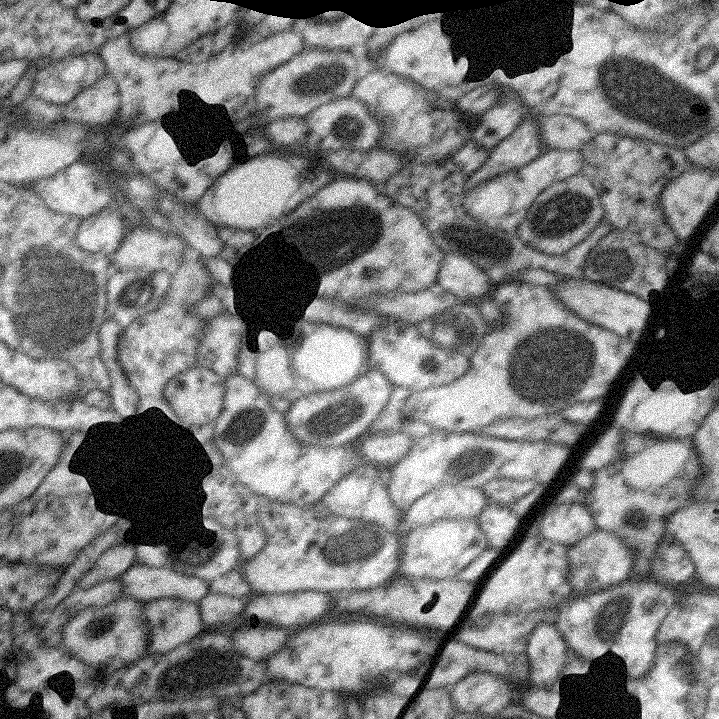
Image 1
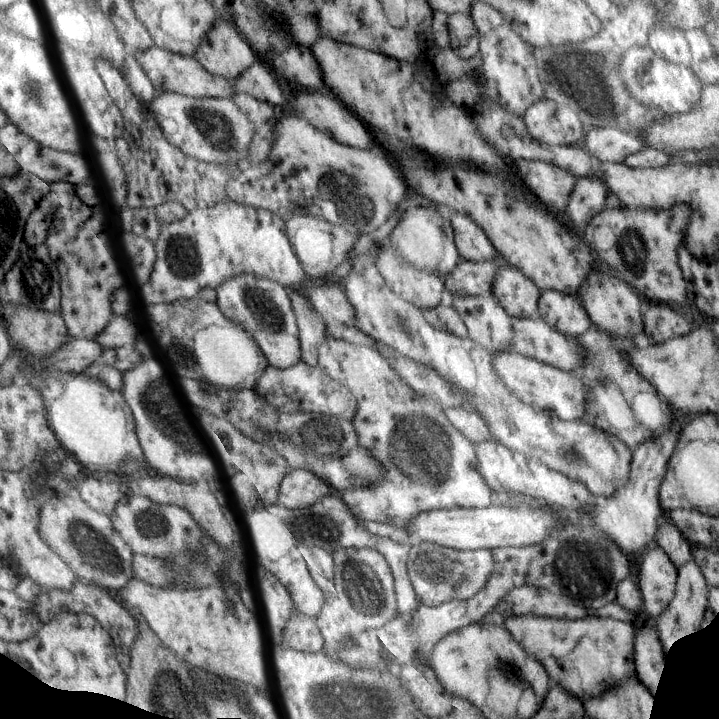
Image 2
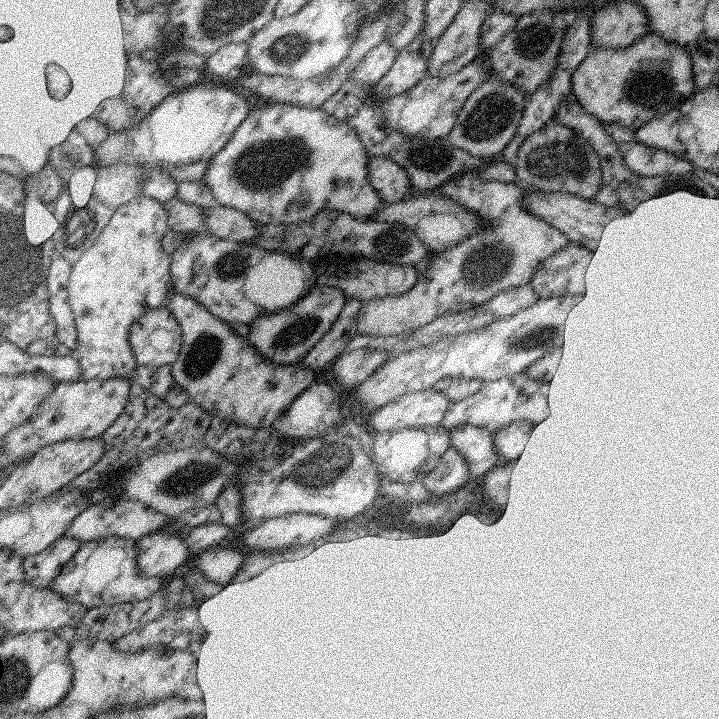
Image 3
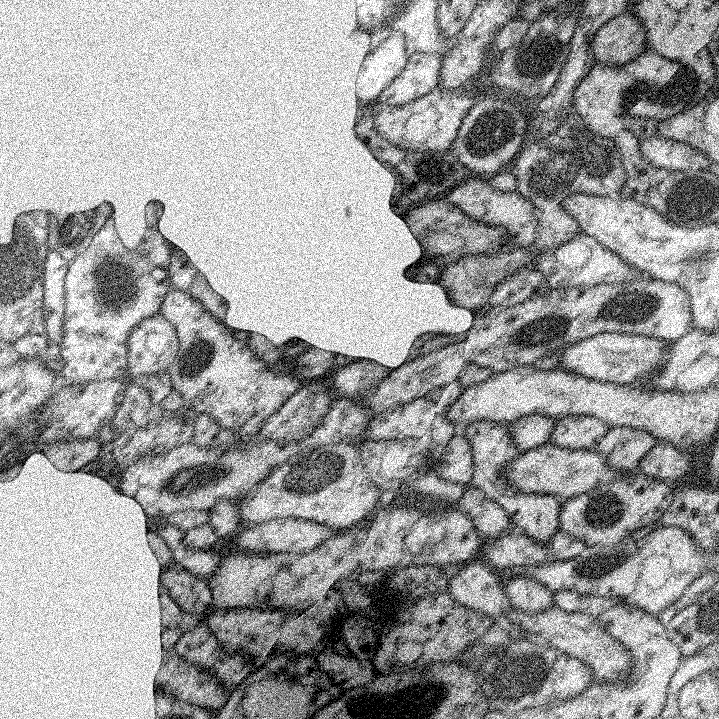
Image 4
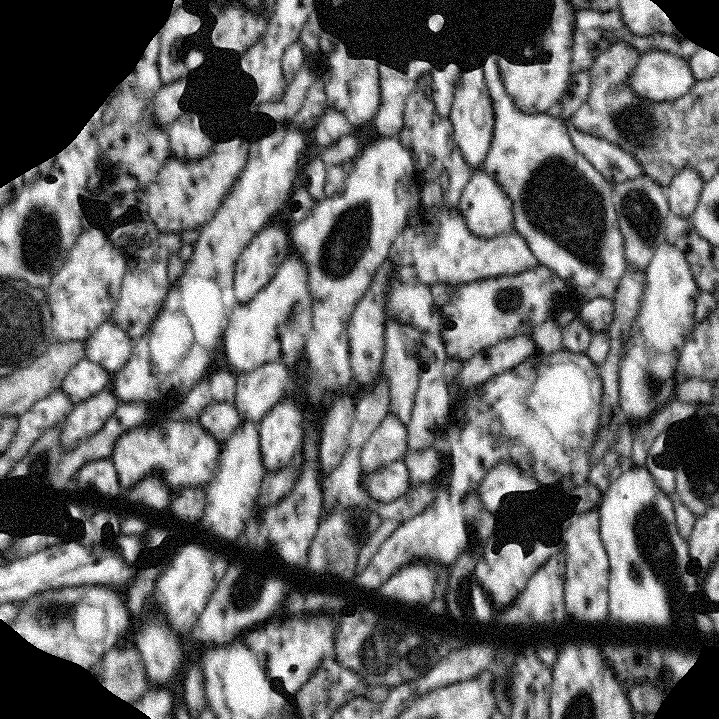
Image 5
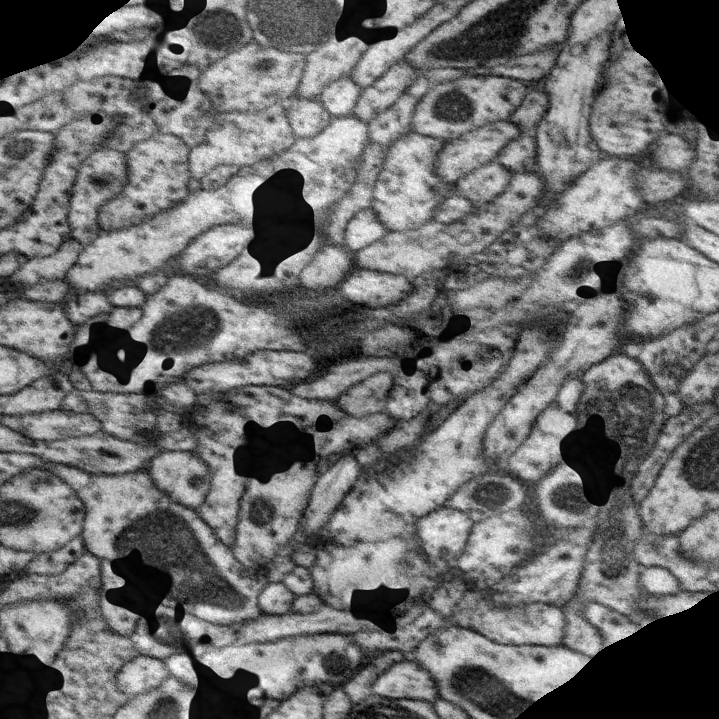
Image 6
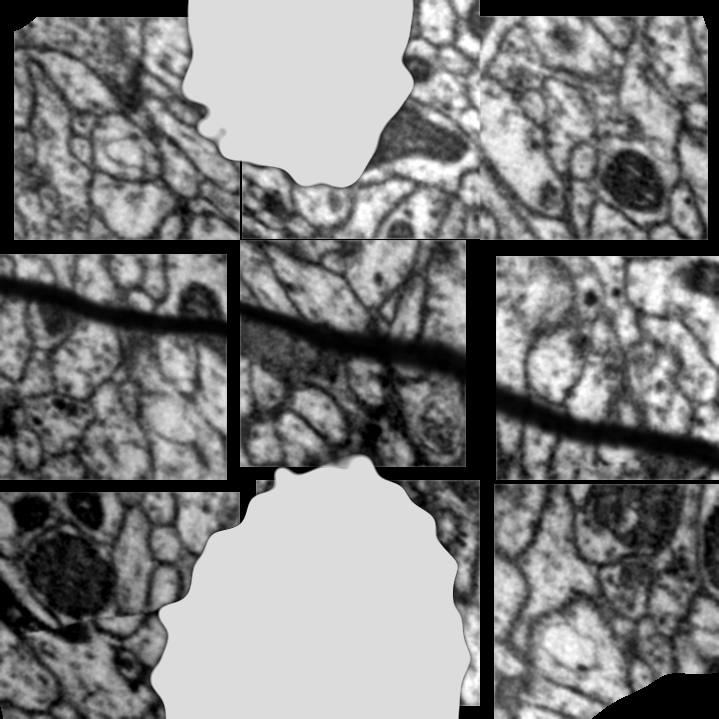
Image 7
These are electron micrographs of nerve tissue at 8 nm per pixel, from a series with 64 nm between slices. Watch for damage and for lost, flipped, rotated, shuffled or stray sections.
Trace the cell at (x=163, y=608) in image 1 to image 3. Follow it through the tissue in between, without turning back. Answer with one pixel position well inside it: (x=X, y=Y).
(x=161, y=554)

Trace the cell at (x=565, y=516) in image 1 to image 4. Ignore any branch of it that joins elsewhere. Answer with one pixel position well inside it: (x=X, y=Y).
(x=583, y=432)

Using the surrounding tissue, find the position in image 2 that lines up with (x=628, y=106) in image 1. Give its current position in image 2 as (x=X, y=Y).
(x=340, y=682)

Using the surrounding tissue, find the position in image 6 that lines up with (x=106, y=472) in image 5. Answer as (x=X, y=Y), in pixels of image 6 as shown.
(x=424, y=121)

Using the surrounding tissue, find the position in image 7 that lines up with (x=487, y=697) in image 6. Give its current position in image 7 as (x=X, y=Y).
(x=707, y=275)

